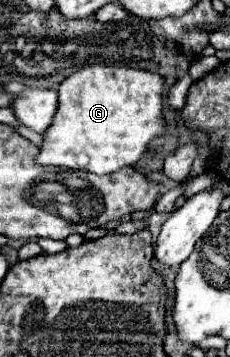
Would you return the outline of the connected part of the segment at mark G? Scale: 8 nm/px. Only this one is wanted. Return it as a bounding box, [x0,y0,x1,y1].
[37,65,167,175]

